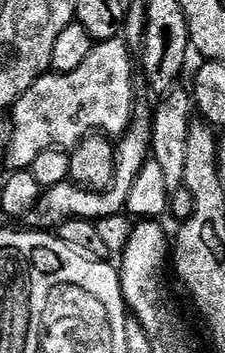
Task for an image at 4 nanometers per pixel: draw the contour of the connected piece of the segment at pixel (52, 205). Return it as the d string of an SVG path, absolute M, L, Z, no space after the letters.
M135 120L131 124L130 129L123 133L116 145L114 158L116 159L116 171L114 172L114 184L109 189L98 192L82 188L80 185L74 184L73 181L65 181L56 187L45 190L42 197L38 201L38 205L34 208L34 212L30 214L28 221L34 227L42 231L54 231L68 220L86 220L106 217L110 212L123 212L126 204L126 196L132 187L132 179L136 179L136 175L140 175L140 167L144 167L144 163L151 156L151 122L149 120Z

